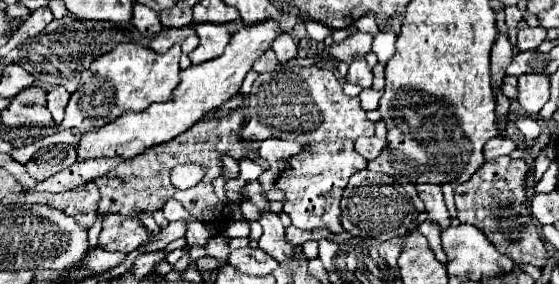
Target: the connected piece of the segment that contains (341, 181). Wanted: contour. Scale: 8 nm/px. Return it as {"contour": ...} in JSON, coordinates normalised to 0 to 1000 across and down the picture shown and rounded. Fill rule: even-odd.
{"contour":[[[628,489],[542,511],[531,546],[513,560],[510,595],[496,623],[496,651],[510,680],[506,750],[521,764],[521,785],[528,799],[542,799],[542,806],[581,799],[596,820],[610,820],[614,806],[606,785],[606,764],[610,764],[606,708],[614,687],[614,665],[621,658],[624,623],[653,588],[657,588],[657,567],[635,532],[635,504]]]}

